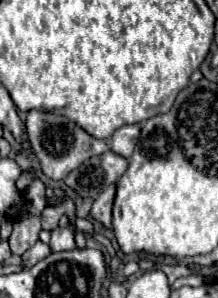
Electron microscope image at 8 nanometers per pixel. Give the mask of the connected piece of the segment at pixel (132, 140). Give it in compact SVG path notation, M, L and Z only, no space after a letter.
M124 125L120 127L112 139L110 139L110 149L126 159L132 157L132 151L136 147L136 139L140 137L140 127L142 125Z

